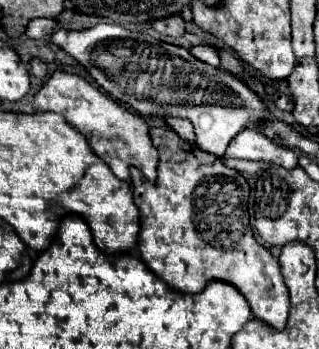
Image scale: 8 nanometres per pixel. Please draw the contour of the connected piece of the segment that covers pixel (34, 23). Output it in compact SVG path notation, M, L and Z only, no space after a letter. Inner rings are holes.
M48 18L30 20L28 26L26 26L26 36L28 38L34 38L34 40L44 38L44 36L48 36L54 30L54 26L56 26L56 22L54 20L48 20Z

